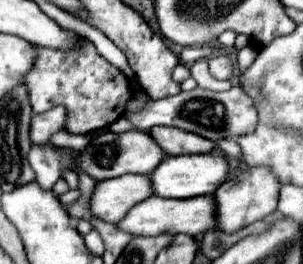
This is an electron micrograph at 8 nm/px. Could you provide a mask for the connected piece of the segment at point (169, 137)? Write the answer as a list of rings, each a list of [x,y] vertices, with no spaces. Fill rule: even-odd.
[[[156,126],[150,130],[150,134],[158,140],[160,148],[164,148],[166,156],[178,156],[178,154],[206,154],[214,150],[214,140],[208,140],[204,136],[198,136],[194,132],[186,132],[172,126]]]

